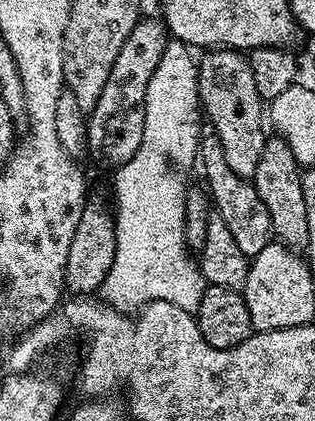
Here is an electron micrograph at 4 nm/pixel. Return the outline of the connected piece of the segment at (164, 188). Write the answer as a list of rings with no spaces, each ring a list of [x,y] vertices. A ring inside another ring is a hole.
[[[167,40],[160,63],[148,79],[143,142],[136,155],[119,165],[114,173],[114,201],[118,204],[114,219],[116,255],[101,285],[100,297],[105,304],[120,313],[137,311],[150,301],[163,301],[176,303],[176,307],[184,307],[184,311],[197,314],[207,287],[199,262],[190,258],[193,257],[191,250],[186,248],[184,203],[188,182],[178,174],[178,169],[188,168],[193,161],[195,164],[200,138],[204,133],[204,114],[198,99],[198,61],[190,53],[193,53],[191,46],[183,41]]]

